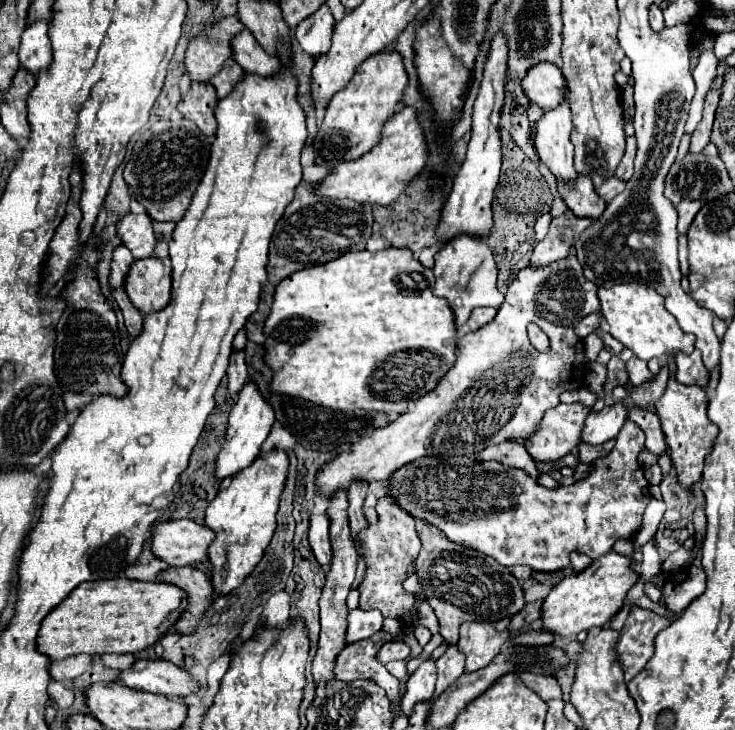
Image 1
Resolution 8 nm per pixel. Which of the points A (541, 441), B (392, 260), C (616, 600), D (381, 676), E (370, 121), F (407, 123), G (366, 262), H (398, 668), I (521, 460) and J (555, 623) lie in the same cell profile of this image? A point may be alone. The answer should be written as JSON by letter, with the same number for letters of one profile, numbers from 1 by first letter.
{"A":1,"B":2,"C":3,"D":4,"E":5,"F":6,"G":2,"H":7,"I":8,"J":3}

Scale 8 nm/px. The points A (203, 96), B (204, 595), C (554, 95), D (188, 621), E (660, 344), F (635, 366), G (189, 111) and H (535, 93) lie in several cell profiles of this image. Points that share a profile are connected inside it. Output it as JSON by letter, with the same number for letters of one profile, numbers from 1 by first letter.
{"A":1,"B":2,"C":3,"D":2,"E":4,"F":5,"G":1,"H":3}

